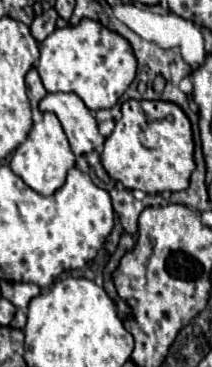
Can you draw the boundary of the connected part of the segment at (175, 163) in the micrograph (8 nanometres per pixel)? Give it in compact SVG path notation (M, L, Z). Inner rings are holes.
M126 100L122 104L122 118L116 122L116 128L104 142L102 150L102 164L110 178L122 182L128 190L142 190L146 194L160 194L160 192L180 192L186 190L190 184L190 174L196 168L194 162L194 136L192 124L182 108L174 102L164 100Z

